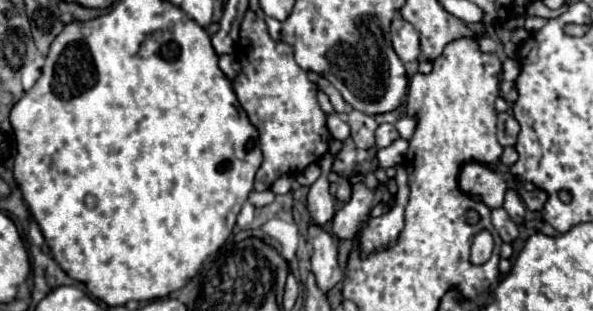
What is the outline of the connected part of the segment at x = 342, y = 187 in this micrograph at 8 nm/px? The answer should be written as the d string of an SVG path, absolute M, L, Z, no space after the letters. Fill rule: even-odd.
M329 174L329 182L337 182L339 184L339 188L337 188L337 194L335 194L335 198L337 200L341 200L341 202L347 202L349 198L351 198L351 184L347 182L347 178L343 178L343 176L339 176L339 174Z

